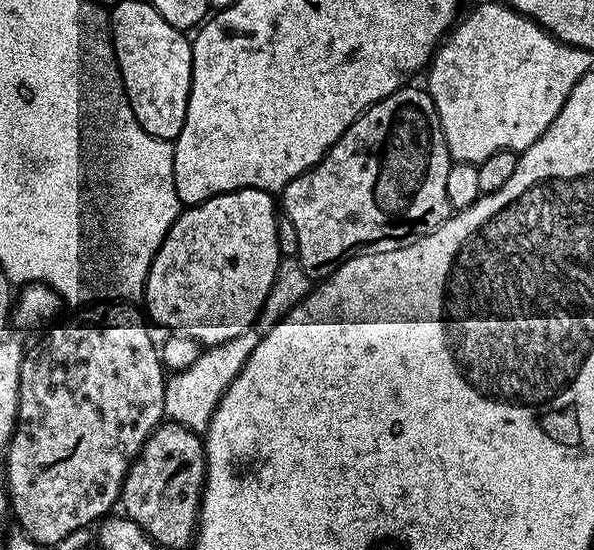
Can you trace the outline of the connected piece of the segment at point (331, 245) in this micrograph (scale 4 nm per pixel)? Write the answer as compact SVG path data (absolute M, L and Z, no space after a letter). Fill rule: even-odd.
M413 88L397 89L391 95L384 97L382 101L377 101L370 109L366 109L361 116L355 119L355 123L351 123L351 127L347 127L344 135L327 150L325 158L314 169L309 169L303 175L291 179L291 183L287 183L287 187L280 190L279 205L283 210L284 220L285 217L289 220L289 225L293 228L293 237L297 240L295 257L301 262L303 271L312 279L329 277L350 257L358 257L364 253L395 251L407 247L419 238L431 235L431 231L438 229L451 216L451 208L449 209L449 165L451 166L449 145L445 141L443 127L439 123L439 115L431 95L424 88Z

